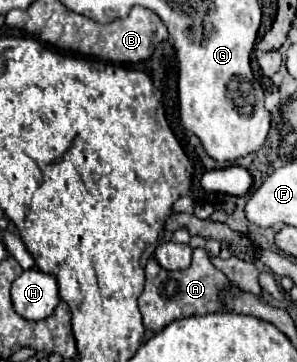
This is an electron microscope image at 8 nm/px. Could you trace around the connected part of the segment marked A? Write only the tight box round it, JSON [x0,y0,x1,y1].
[138,249,232,331]

